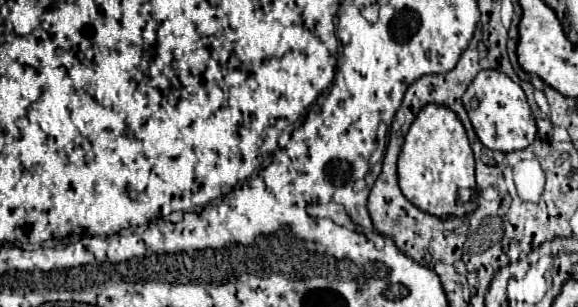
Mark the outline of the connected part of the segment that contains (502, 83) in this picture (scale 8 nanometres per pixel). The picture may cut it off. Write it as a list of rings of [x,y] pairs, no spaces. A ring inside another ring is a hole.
[[[494,69],[481,71],[469,85],[462,101],[473,123],[473,129],[485,147],[493,151],[509,153],[509,151],[525,149],[535,139],[537,127],[535,127],[535,121],[531,119],[531,111],[529,111],[525,93],[506,74]],[[477,105],[478,115],[477,113],[475,115]]]

